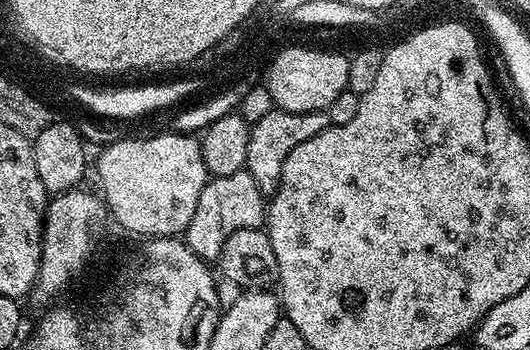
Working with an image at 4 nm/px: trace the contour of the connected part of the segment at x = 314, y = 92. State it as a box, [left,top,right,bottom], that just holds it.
[263,45,349,113]

